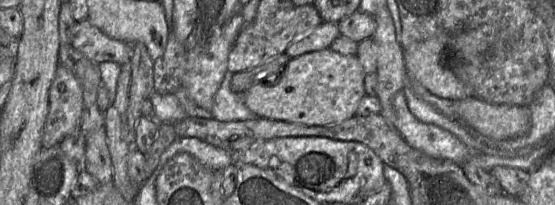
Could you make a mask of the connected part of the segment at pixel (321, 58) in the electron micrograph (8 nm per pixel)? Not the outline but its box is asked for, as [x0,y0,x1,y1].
[243,48,365,126]

